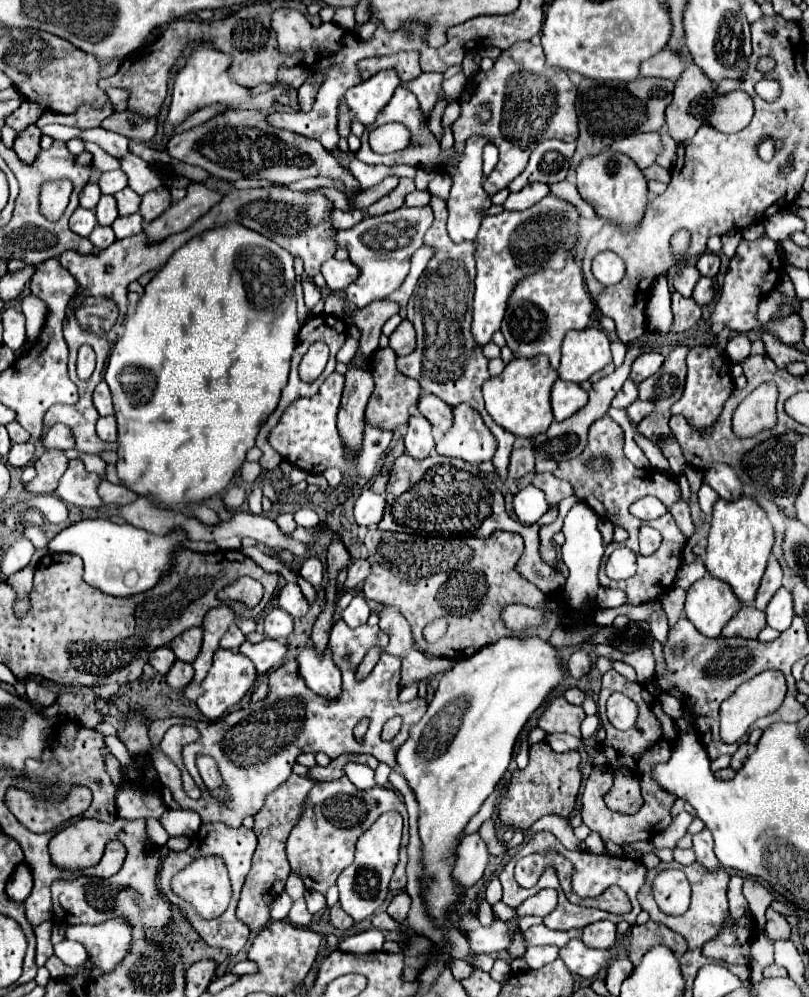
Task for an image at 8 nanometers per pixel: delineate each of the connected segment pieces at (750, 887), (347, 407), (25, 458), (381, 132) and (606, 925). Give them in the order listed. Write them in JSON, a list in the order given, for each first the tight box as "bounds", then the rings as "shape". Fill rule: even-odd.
[{"bounds":[744,877,772,931],"shape":[[[746,877],[744,879],[744,897],[746,897],[748,905],[750,905],[750,913],[752,913],[754,921],[756,921],[756,929],[762,931],[764,921],[766,921],[764,913],[766,913],[770,901],[772,901],[770,891],[760,881],[756,881],[752,877]]]},{"bounds":[338,365,374,451],"shape":[[[348,365],[342,405],[338,413],[338,429],[348,451],[356,451],[362,445],[364,407],[372,391],[374,391],[374,379],[370,369],[356,369]]]},{"bounds":[8,441,34,467],"shape":[[[30,441],[20,443],[20,445],[12,445],[10,453],[8,453],[8,463],[12,467],[26,467],[34,457],[34,445]]]},{"bounds":[369,123,410,154],"shape":[[[386,123],[369,134],[370,147],[379,154],[394,153],[410,143],[410,131],[402,123]]]},{"bounds":[582,921,616,949],"shape":[[[600,921],[584,927],[582,941],[592,949],[608,949],[616,941],[616,925],[612,921]]]}]

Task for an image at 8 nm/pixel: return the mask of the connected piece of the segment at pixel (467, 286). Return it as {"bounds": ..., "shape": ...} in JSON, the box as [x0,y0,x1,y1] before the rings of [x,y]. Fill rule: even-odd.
{"bounds":[396,195,516,479],"shape":[[[430,195],[430,207],[434,211],[434,223],[428,235],[424,235],[424,243],[434,249],[420,283],[416,285],[412,299],[408,303],[408,321],[414,325],[418,333],[418,347],[414,353],[396,359],[396,367],[400,373],[416,379],[426,393],[434,393],[442,401],[456,405],[468,403],[476,411],[480,411],[484,423],[498,439],[498,449],[492,459],[500,479],[506,479],[508,459],[512,453],[512,445],[516,435],[496,425],[484,409],[482,399],[482,383],[490,377],[488,359],[482,355],[482,347],[476,347],[470,321],[472,321],[472,299],[474,299],[474,277],[476,277],[476,261],[474,261],[474,243],[452,243],[446,235],[446,219],[448,209],[446,201],[438,195]],[[442,231],[442,235],[440,235]]]}

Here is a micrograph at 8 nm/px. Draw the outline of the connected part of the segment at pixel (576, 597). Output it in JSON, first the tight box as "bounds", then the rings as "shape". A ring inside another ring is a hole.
{"bounds":[562,501,604,619],"shape":[[[578,501],[564,519],[562,533],[566,535],[566,543],[562,545],[562,557],[564,557],[566,567],[570,569],[570,575],[564,585],[564,599],[576,611],[576,619],[582,617],[586,613],[586,609],[590,609],[596,603],[596,591],[600,587],[598,567],[600,567],[602,553],[604,553],[604,547],[602,547],[604,543],[602,543],[602,535],[600,535],[596,523],[598,523],[596,513],[582,501]]]}

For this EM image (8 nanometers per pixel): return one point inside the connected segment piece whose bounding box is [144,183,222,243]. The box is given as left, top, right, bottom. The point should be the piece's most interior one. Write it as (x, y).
(200, 199)

